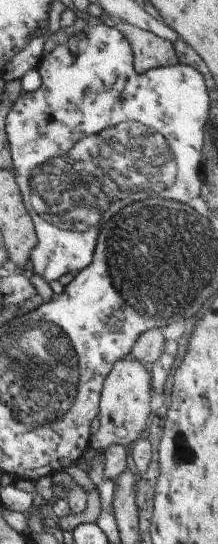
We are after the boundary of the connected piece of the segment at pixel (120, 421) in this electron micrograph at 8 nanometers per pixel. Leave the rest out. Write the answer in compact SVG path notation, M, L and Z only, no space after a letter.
M131 357L125 358L116 364L114 370L106 379L105 386L102 391L102 399L100 402L100 427L92 435L90 448L93 450L106 450L109 446L124 445L130 448L134 441L141 435L147 417L149 417L149 375L143 369L143 365L139 365Z

